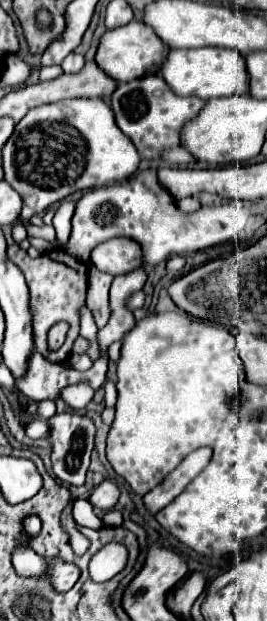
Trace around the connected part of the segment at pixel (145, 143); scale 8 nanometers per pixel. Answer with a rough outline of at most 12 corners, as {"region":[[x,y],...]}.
{"region":[[159,75],[119,83],[111,107],[139,155],[161,161],[205,101]]}

